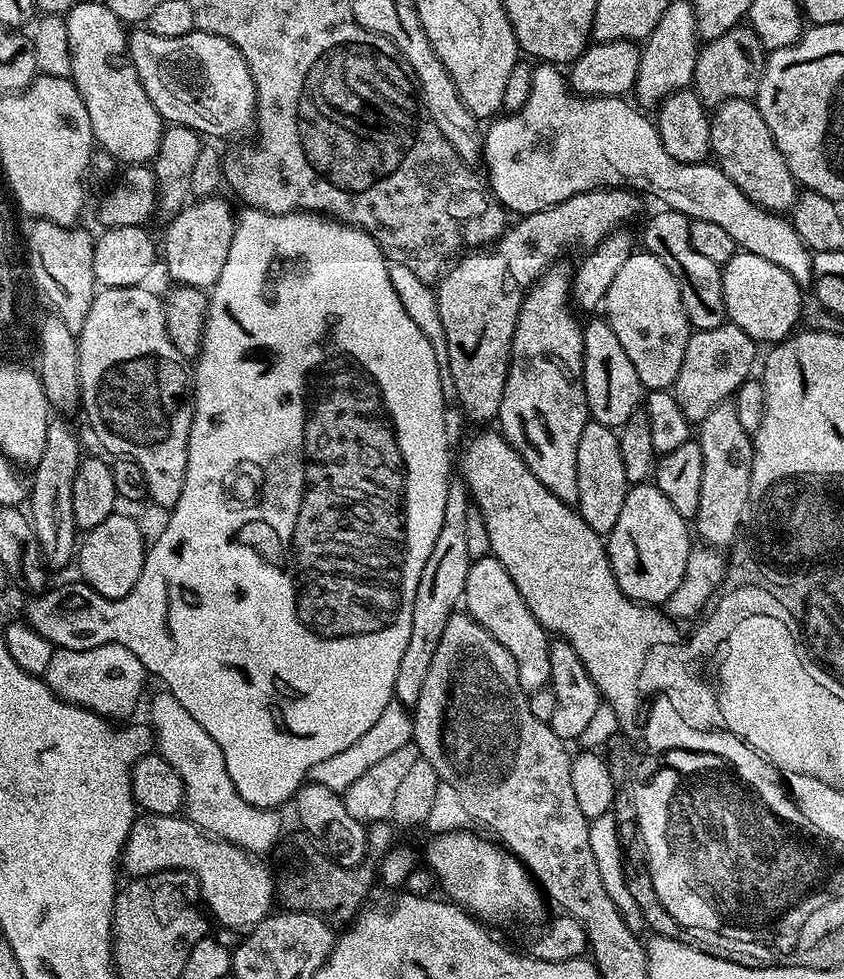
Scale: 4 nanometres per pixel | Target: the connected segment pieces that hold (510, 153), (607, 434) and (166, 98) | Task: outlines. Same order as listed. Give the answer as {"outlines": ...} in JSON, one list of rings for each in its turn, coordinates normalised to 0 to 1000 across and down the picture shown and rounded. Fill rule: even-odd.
{"outlines":[[[[636,64],[630,70],[630,87],[628,100],[623,100],[623,108],[605,116],[594,117],[577,128],[573,135],[572,171],[578,171],[576,188],[584,200],[607,219],[642,217],[677,200],[691,196],[703,196],[705,192],[732,192],[746,190],[755,198],[769,196],[783,204],[787,212],[796,212],[814,221],[816,226],[831,225],[846,227],[855,231],[865,243],[870,243],[873,254],[898,259],[908,264],[908,268],[917,268],[917,272],[927,272],[936,284],[949,292],[961,291],[962,263],[957,252],[945,243],[937,224],[928,220],[900,212],[865,182],[860,182],[857,174],[844,165],[819,168],[803,165],[789,157],[789,149],[784,149],[782,135],[776,126],[757,114],[757,109],[748,110],[743,101],[733,98],[684,98],[678,93],[669,75],[662,68]]],[[[699,431],[690,439],[690,447],[685,447],[685,513],[681,516],[694,537],[711,549],[719,549],[727,541],[727,533],[732,533],[745,497],[737,476],[733,444],[717,433]]],[[[161,27],[152,33],[152,58],[156,60],[159,72],[168,84],[168,92],[173,92],[173,100],[178,100],[182,112],[187,112],[190,122],[200,128],[214,127],[222,131],[227,131],[242,141],[246,141],[246,139],[275,139],[278,135],[289,135],[293,131],[295,134],[300,130],[303,121],[303,93],[301,92],[301,84],[296,80],[296,72],[291,67],[287,55],[267,37],[229,31],[216,35],[211,39],[192,39],[192,35],[182,35],[175,32],[174,28]]]]}

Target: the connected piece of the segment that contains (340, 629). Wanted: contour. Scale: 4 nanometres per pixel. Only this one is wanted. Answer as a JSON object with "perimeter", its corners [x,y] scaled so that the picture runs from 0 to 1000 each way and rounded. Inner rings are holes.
{"perimeter":[[[307,215],[290,216],[290,221],[283,222],[280,238],[273,251],[273,259],[268,264],[268,272],[263,272],[263,280],[258,288],[249,295],[246,304],[246,324],[242,330],[242,344],[237,350],[237,362],[230,368],[230,395],[227,397],[227,434],[225,435],[225,447],[223,448],[223,471],[220,472],[220,492],[216,496],[216,509],[198,524],[199,536],[190,543],[185,553],[179,553],[174,561],[168,586],[164,586],[164,594],[154,607],[149,607],[143,613],[124,613],[117,609],[111,602],[102,596],[76,597],[72,601],[65,599],[39,608],[33,617],[33,629],[31,636],[41,646],[50,648],[68,663],[78,664],[107,664],[111,660],[126,660],[127,658],[143,658],[168,676],[172,687],[186,691],[193,702],[203,707],[220,726],[235,737],[235,742],[244,746],[254,758],[263,766],[263,774],[268,774],[268,791],[273,791],[273,799],[277,799],[277,807],[307,825],[331,826],[331,821],[336,821],[350,814],[355,802],[361,800],[363,794],[370,783],[377,778],[385,778],[396,770],[410,766],[412,762],[424,757],[429,750],[438,746],[453,729],[460,718],[467,715],[467,697],[472,688],[472,679],[476,676],[476,668],[481,664],[481,656],[486,656],[486,627],[491,627],[491,603],[495,603],[495,590],[500,590],[500,578],[505,578],[505,570],[509,570],[509,562],[514,562],[514,550],[519,550],[519,541],[524,541],[524,525],[528,522],[528,501],[533,493],[531,486],[531,441],[526,438],[526,417],[528,411],[524,407],[524,386],[519,378],[519,366],[514,366],[514,353],[495,337],[491,325],[481,321],[481,313],[476,313],[476,304],[464,291],[464,279],[461,267],[456,266],[455,258],[445,250],[445,245],[436,237],[428,233],[419,233],[415,229],[406,228],[397,223],[390,223],[384,219],[373,217],[340,217],[333,221],[326,221],[319,217]],[[194,609],[194,621],[199,624],[199,641],[185,641],[185,613]]]}

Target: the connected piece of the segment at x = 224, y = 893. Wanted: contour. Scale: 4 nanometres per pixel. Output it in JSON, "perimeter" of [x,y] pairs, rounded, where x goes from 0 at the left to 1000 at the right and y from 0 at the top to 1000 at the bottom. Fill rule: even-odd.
{"perimeter":[[[166,831],[162,832],[161,837],[156,839],[154,844],[154,852],[149,856],[147,861],[147,869],[145,871],[145,887],[147,887],[153,892],[153,896],[160,897],[164,895],[177,895],[184,891],[223,891],[226,895],[232,896],[235,900],[235,915],[238,920],[242,919],[246,922],[246,927],[249,931],[256,935],[256,940],[262,944],[261,948],[265,950],[294,950],[300,946],[306,945],[312,942],[316,936],[323,931],[325,927],[325,916],[327,914],[327,905],[325,902],[325,891],[321,891],[315,884],[312,883],[309,875],[301,870],[294,870],[289,866],[283,866],[277,864],[270,858],[258,858],[255,854],[248,854],[246,851],[239,849],[232,841],[223,837],[222,832],[210,831],[206,834],[198,834],[197,831]]]}

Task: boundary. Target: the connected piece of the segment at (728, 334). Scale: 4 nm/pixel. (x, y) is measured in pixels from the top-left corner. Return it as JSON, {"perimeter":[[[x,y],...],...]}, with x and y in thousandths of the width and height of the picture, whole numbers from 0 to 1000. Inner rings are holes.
{"perimeter":[[[859,329],[846,337],[825,337],[813,349],[813,366],[808,366],[808,378],[794,397],[796,406],[816,431],[828,431],[846,419],[846,415],[871,406],[879,390],[892,383],[891,375],[897,375],[897,348],[889,346],[877,334]]]}

